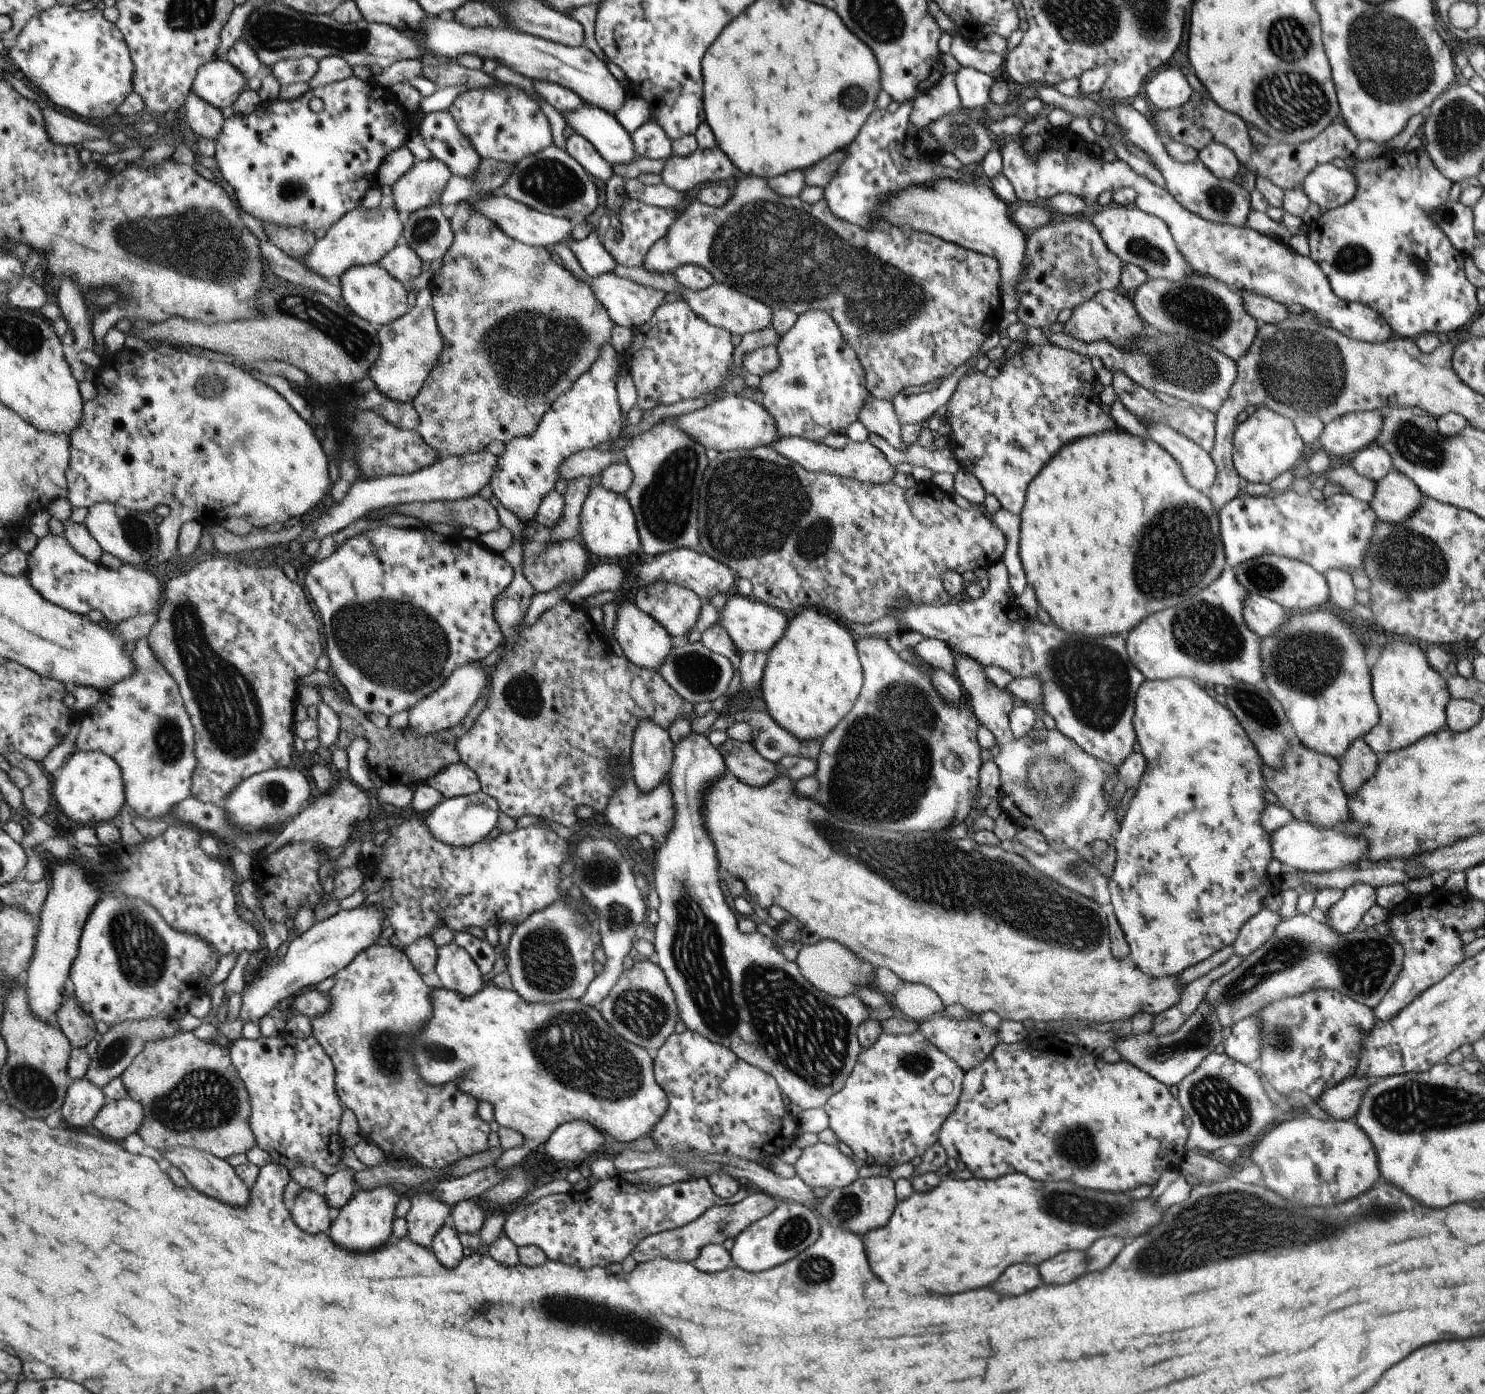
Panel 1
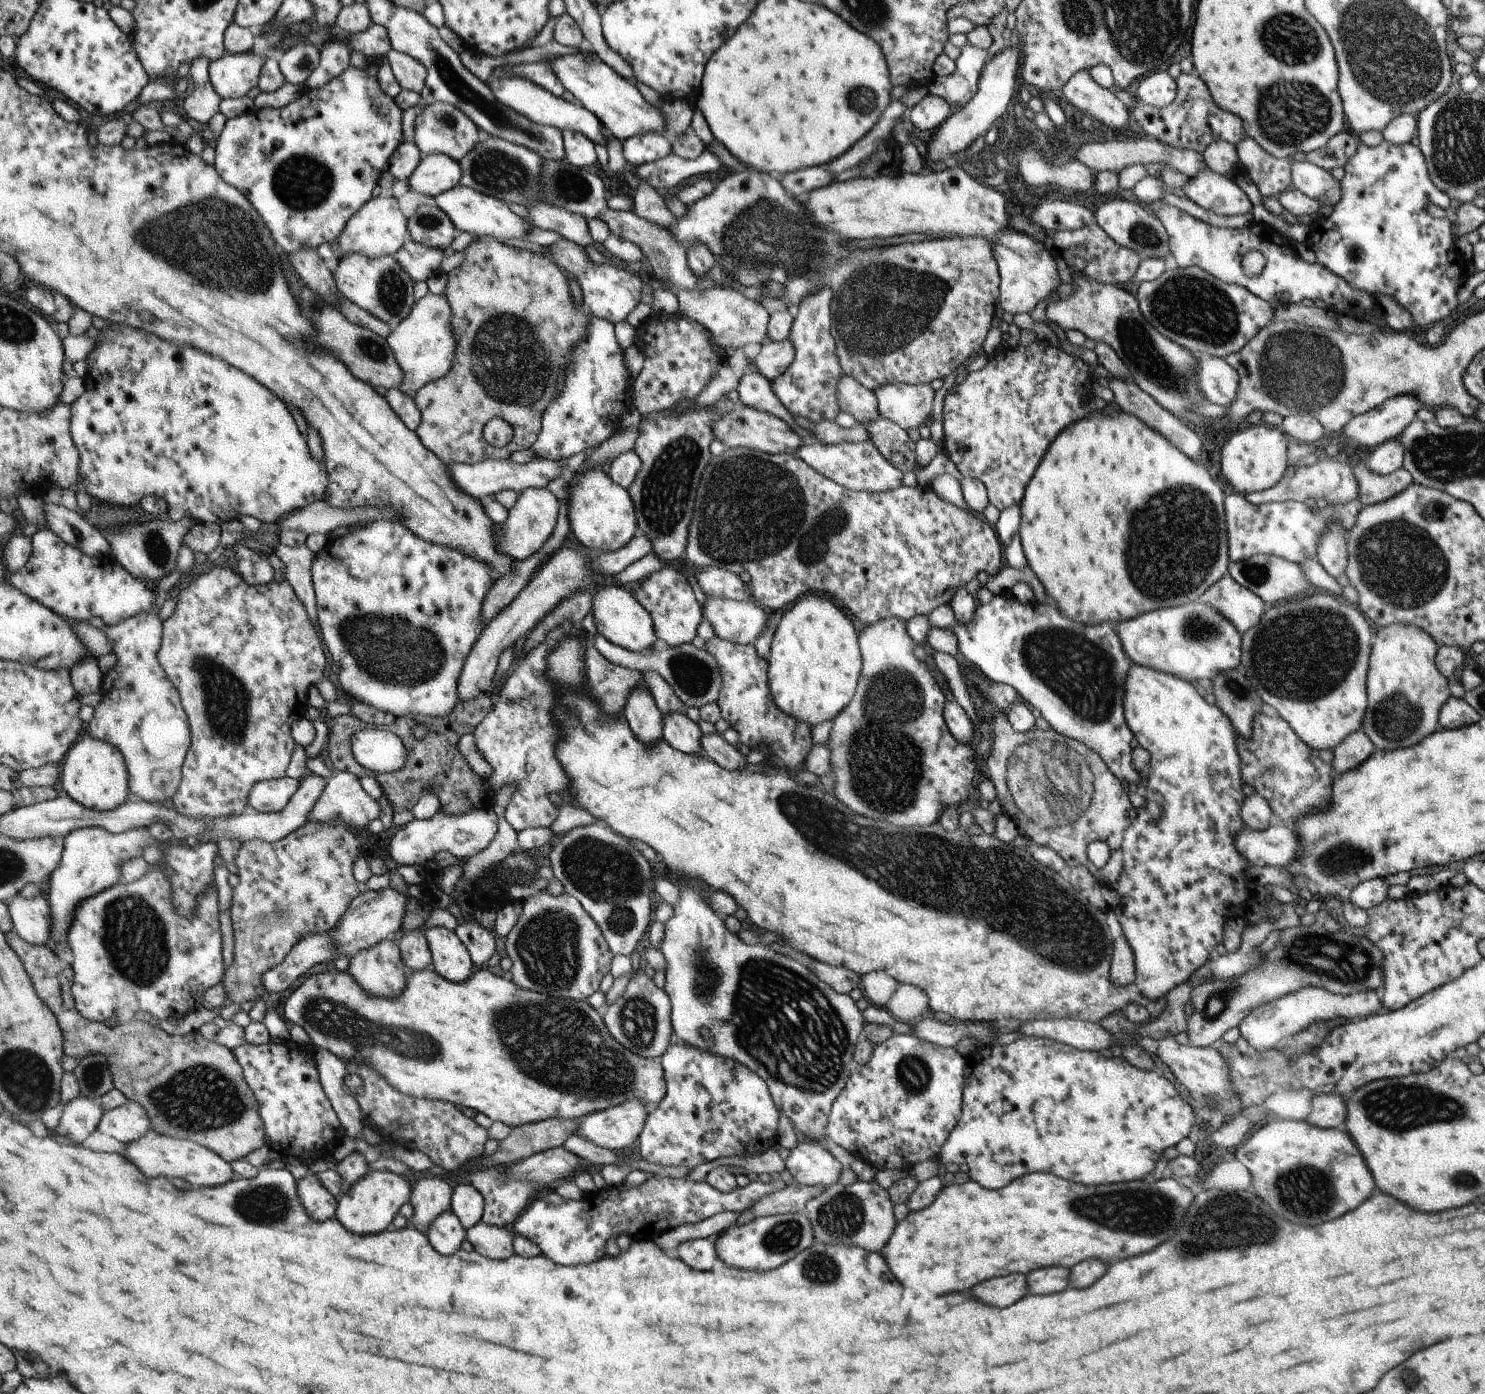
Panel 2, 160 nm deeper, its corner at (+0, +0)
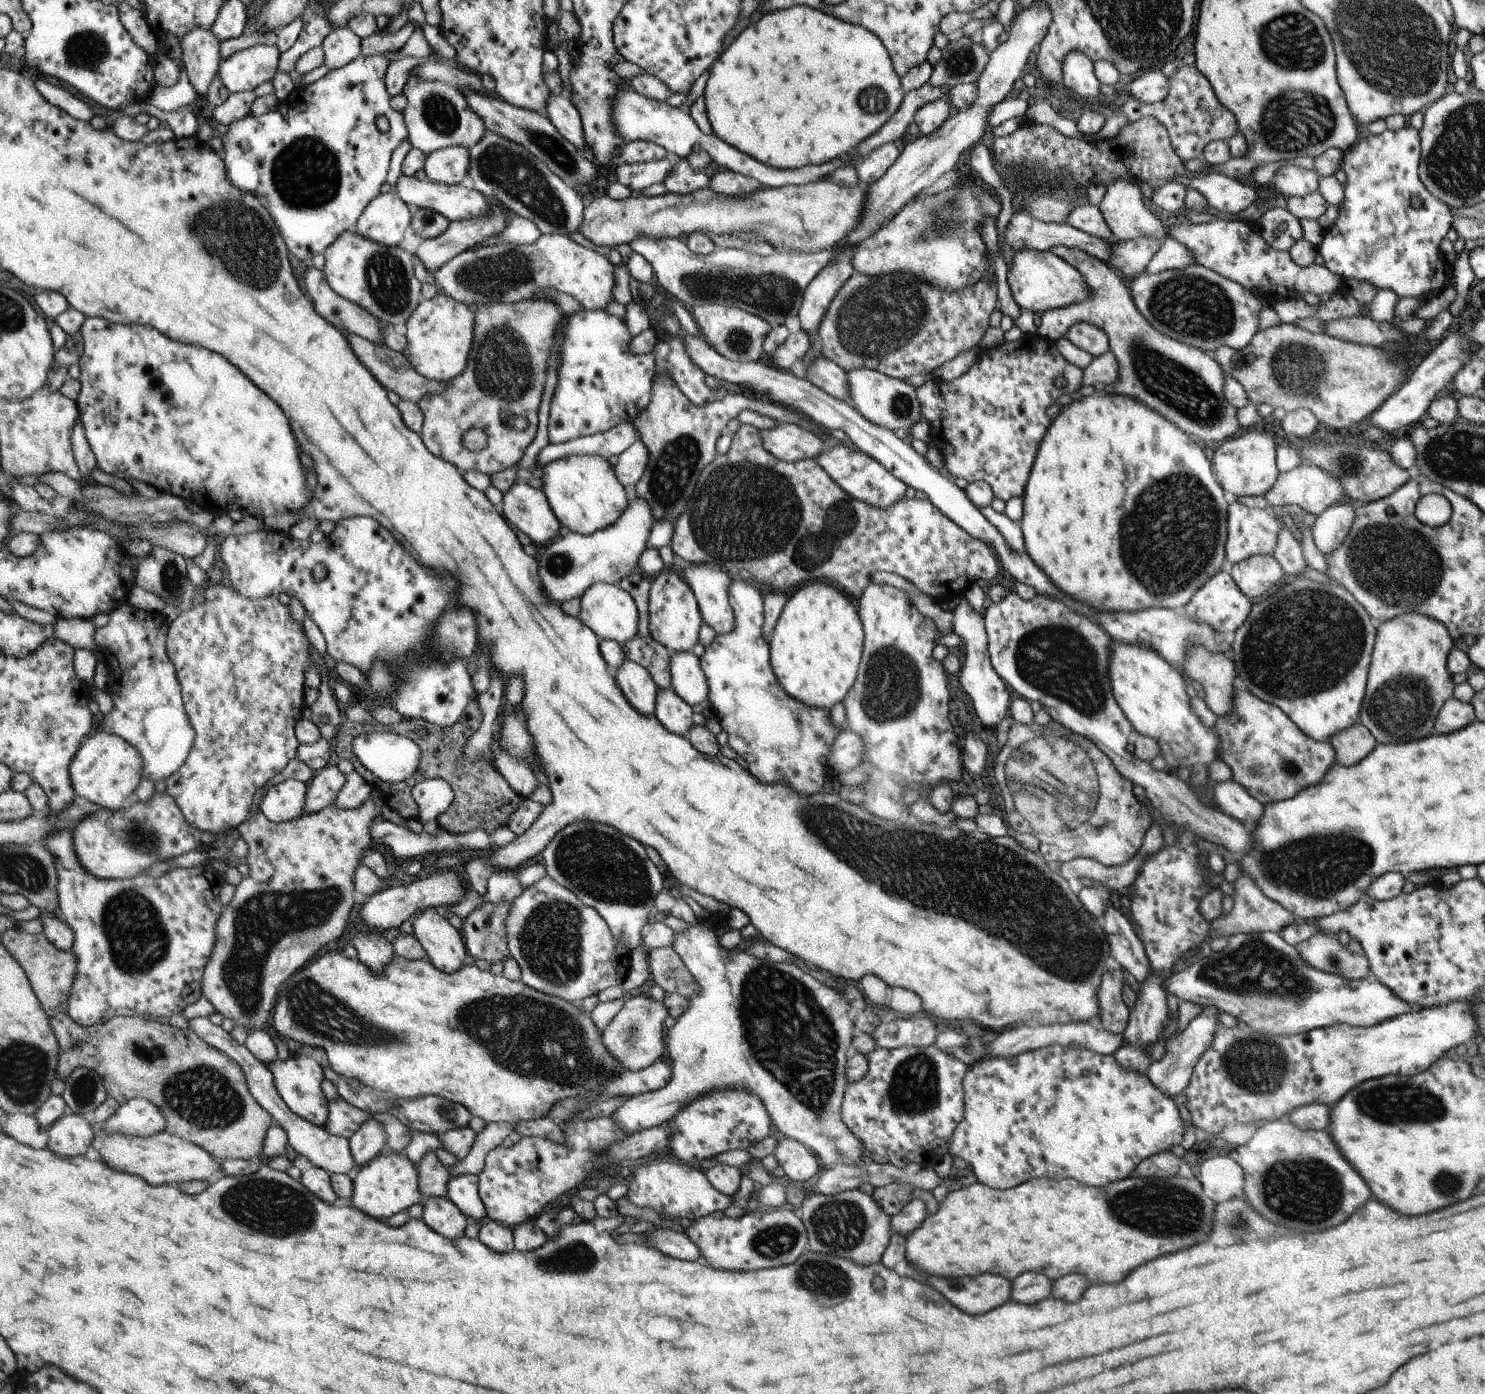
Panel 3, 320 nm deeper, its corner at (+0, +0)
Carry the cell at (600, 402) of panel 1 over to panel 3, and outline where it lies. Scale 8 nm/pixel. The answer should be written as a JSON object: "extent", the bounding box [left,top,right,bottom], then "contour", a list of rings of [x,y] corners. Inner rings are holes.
{"extent":[549,310,654,444],"contour":[[[604,310],[581,311],[566,317],[558,326],[562,332],[562,346],[558,350],[557,384],[549,411],[549,444],[565,443],[572,439],[601,433],[620,423],[632,423],[640,410],[648,408],[650,386],[654,376],[654,353],[635,355],[630,352],[633,337],[624,319]]]}

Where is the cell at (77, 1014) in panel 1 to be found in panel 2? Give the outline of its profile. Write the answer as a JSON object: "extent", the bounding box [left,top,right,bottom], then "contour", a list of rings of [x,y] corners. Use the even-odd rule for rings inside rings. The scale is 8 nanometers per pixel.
{"extent":[6,930,267,1164],"contour":[[[14,930],[6,933],[6,940],[21,957],[38,996],[57,1017],[64,1033],[66,1057],[82,1060],[90,1055],[102,1055],[107,1060],[114,1088],[119,1089],[128,1100],[139,1102],[146,1108],[153,1122],[152,1130],[161,1135],[194,1141],[218,1153],[231,1164],[265,1145],[267,1134],[259,1112],[260,1104],[231,1049],[216,1042],[210,1043],[199,1031],[169,1035],[150,1018],[123,1019],[116,1026],[90,1022],[80,1016],[74,1004],[72,964],[55,956],[47,945],[32,944]],[[140,1044],[150,1046],[144,1060],[136,1058],[136,1048]],[[154,1050],[158,1050],[162,1062],[160,1072],[150,1074],[148,1080],[138,1080],[146,1078],[146,1058],[152,1058]],[[132,1068],[140,1068],[140,1074],[132,1074]]]}

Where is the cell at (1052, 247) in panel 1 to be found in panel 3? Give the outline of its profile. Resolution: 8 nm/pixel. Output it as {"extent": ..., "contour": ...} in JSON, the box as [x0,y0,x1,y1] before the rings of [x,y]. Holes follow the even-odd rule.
{"extent":[1106,237,1161,278],"contour":[[[1142,237],[1127,241],[1112,240],[1111,258],[1106,262],[1113,265],[1128,278],[1137,277],[1146,270],[1148,263],[1161,247],[1154,237]]]}

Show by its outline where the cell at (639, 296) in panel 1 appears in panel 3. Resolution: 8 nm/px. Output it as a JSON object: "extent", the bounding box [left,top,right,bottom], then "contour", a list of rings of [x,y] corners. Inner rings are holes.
{"extent":[432,234,614,315],"contour":[[[541,234],[532,244],[494,241],[480,244],[446,264],[432,276],[439,291],[476,311],[480,304],[516,304],[522,301],[544,300],[554,303],[562,315],[581,311],[604,310],[613,301],[614,268],[608,256],[572,241],[568,235]]]}

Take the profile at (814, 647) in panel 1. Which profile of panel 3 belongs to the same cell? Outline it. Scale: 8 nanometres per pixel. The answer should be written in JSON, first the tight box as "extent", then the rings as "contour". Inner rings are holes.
{"extent":[768,581,864,710],"contour":[[[810,581],[788,595],[788,600],[768,640],[772,652],[771,664],[775,675],[790,696],[811,707],[826,707],[830,710],[838,701],[844,700],[849,688],[857,680],[864,639],[863,624],[854,602],[848,600],[830,583]]]}

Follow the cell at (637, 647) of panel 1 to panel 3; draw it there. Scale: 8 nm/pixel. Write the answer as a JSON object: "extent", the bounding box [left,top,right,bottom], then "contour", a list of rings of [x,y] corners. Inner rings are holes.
{"extent":[579,583,640,645],"contour":[[[594,583],[579,598],[581,609],[579,618],[589,626],[600,639],[616,640],[623,645],[637,635],[640,613],[633,595],[619,585]]]}

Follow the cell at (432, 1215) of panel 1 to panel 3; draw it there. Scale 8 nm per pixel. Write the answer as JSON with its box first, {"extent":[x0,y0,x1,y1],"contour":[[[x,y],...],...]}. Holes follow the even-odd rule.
{"extent":[418,1151,452,1197],"contour":[[[427,1151],[418,1165],[421,1172],[421,1192],[427,1197],[446,1197],[452,1172],[436,1157],[435,1151]]]}

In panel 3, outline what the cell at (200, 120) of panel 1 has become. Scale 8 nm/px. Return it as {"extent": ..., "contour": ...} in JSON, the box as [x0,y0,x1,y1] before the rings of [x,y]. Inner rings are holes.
{"extent":[181,27,221,100],"contour":[[[194,27],[181,38],[183,66],[192,86],[203,100],[214,76],[219,72],[221,56],[219,40],[211,29]]]}

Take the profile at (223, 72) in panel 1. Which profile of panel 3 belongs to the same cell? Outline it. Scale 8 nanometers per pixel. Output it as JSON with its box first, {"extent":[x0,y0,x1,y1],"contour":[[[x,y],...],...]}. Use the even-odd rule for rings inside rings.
{"extent":[218,44,281,93],"contour":[[[258,44],[222,59],[218,76],[231,93],[254,90],[272,81],[280,69],[280,58],[281,51],[276,45]]]}

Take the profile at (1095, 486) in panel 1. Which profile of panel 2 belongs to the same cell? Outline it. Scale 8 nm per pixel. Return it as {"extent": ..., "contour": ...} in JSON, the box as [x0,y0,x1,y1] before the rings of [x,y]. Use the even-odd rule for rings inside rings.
{"extent":[1019,411,1231,626],"contour":[[[1094,411],[1086,420],[1082,418],[1060,432],[1058,438],[1050,444],[1048,452],[1044,454],[1034,476],[1026,486],[1024,497],[1019,505],[1021,510],[1019,536],[1023,548],[1022,555],[1027,561],[1027,565],[1036,574],[1040,584],[1044,586],[1049,599],[1056,600],[1056,604],[1064,616],[1068,616],[1070,620],[1082,622],[1082,624],[1092,624],[1092,626],[1102,624],[1102,622],[1115,625],[1156,611],[1158,608],[1181,606],[1195,602],[1208,591],[1212,584],[1216,584],[1226,574],[1229,574],[1231,561],[1225,524],[1225,492],[1218,486],[1219,482],[1210,476],[1208,468],[1204,466],[1205,463],[1206,459],[1201,460],[1201,462],[1194,462],[1184,452],[1174,448],[1162,434],[1158,434],[1156,430],[1146,426],[1142,420],[1138,420],[1133,414],[1123,411],[1112,412],[1112,414]]]}

